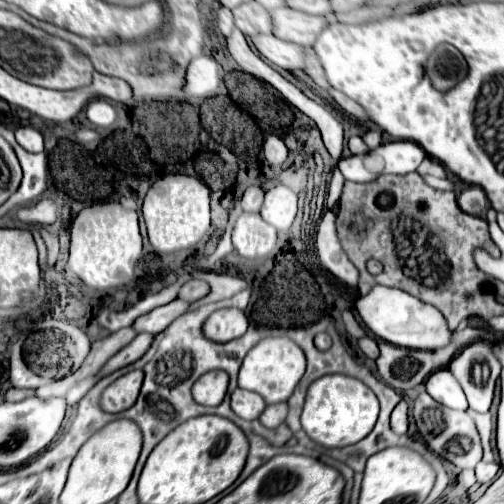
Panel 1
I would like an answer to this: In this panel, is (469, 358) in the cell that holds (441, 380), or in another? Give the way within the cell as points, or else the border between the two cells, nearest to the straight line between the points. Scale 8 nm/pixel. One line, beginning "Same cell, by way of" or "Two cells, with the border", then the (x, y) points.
Two cells, with the border (448, 367), (461, 385), (468, 400), (468, 406)

